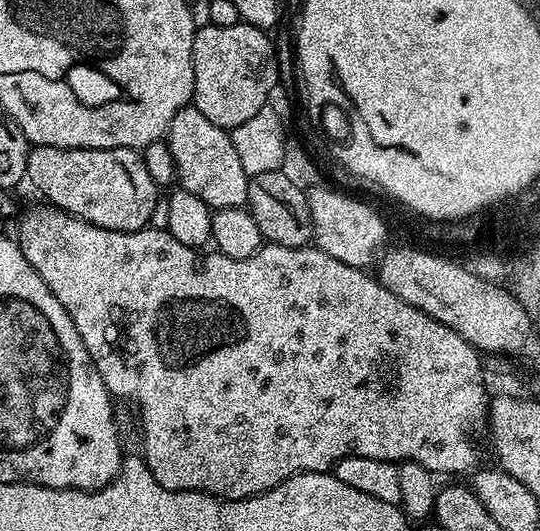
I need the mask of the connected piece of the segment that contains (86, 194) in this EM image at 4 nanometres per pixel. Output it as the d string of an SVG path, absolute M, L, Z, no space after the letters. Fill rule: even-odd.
M37 144L28 154L26 180L45 196L41 197L51 207L63 208L80 220L115 232L136 232L149 227L158 199L158 185L150 178L150 170L146 170L143 155L134 148L59 148Z

